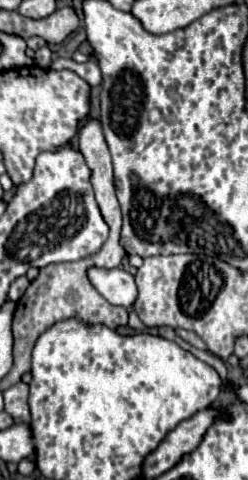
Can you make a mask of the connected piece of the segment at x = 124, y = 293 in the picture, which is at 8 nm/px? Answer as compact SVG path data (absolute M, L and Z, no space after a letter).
M91 266L91 268L87 268L87 278L93 284L93 288L109 304L123 306L123 308L133 306L133 302L137 298L137 286L129 272L125 272L121 268L105 270L105 268Z

